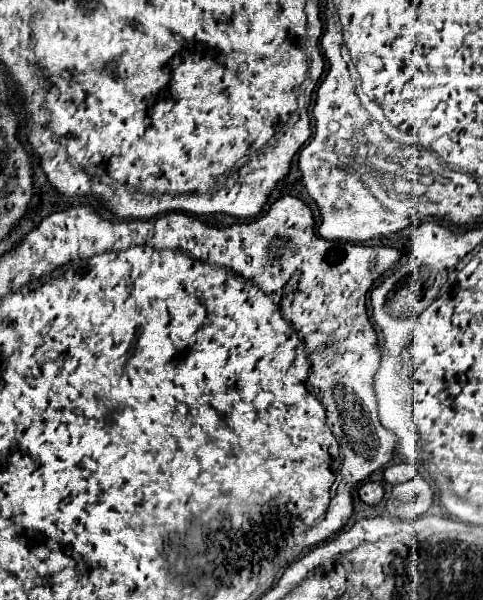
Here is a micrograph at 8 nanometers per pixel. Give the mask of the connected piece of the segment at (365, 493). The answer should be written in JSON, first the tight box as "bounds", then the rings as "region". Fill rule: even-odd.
{"bounds":[358,481,384,505],"region":[[[366,481],[360,491],[358,491],[360,499],[366,503],[366,505],[378,505],[384,497],[384,487],[382,483],[374,483],[374,481]]]}

